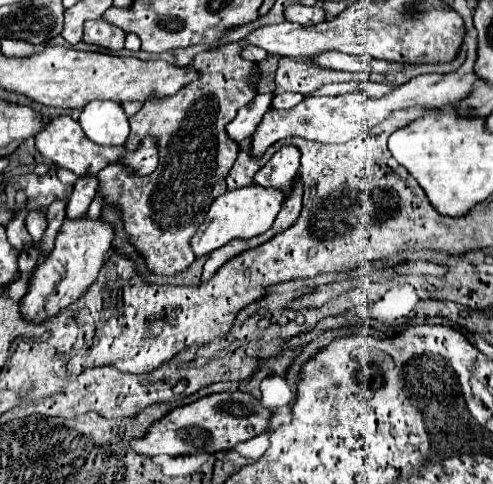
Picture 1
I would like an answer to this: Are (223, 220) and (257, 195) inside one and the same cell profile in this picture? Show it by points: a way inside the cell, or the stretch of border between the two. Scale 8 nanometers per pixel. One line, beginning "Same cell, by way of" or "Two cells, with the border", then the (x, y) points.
Same cell, by way of (223, 221)

